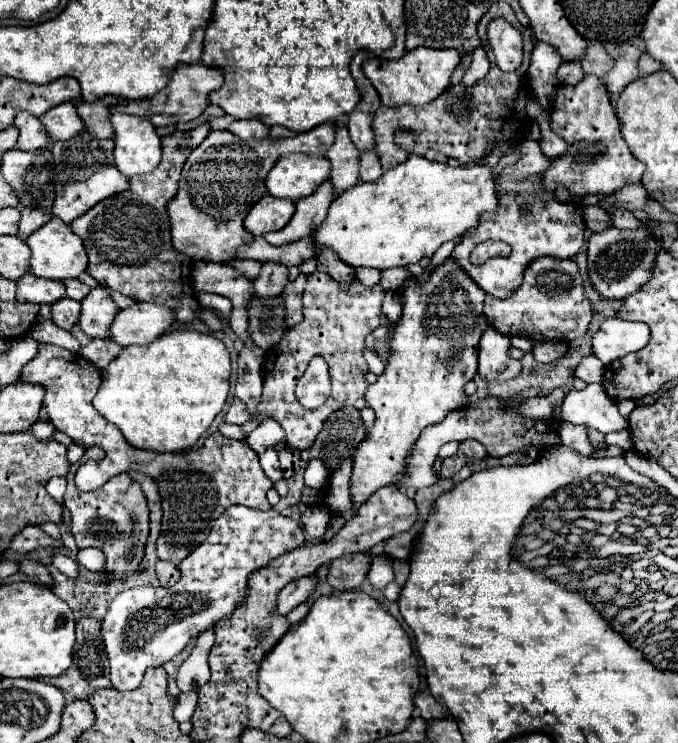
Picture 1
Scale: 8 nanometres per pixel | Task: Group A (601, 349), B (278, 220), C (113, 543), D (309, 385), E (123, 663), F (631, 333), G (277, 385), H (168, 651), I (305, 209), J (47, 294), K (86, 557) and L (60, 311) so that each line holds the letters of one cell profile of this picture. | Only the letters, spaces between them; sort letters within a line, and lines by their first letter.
A F
B
C
D
E H
G
I
J
K
L

